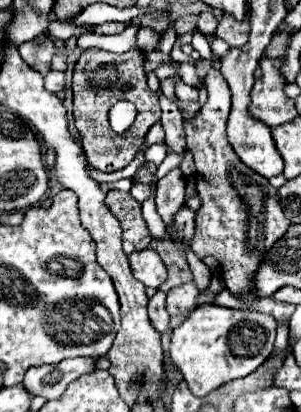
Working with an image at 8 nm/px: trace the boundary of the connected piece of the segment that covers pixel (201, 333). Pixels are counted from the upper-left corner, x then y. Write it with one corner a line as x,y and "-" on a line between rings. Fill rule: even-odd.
203,304
195,308
179,328
173,330
169,354
189,384
189,390
195,396
207,396
223,384
235,378
245,378
257,370
257,366
261,366
273,352
275,328
277,322
269,314

